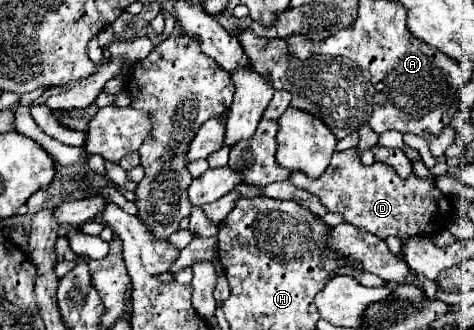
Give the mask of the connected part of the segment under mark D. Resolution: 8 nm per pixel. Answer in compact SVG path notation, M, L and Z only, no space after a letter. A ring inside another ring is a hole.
M347 149L341 153L335 151L331 165L319 179L307 179L305 173L295 171L291 173L289 183L319 197L325 209L343 215L345 223L351 223L383 239L395 235L405 241L411 235L429 235L445 229L451 219L449 199L435 187L435 183L417 179L415 175L401 179L389 165L383 163L365 167L361 165L357 149Z

